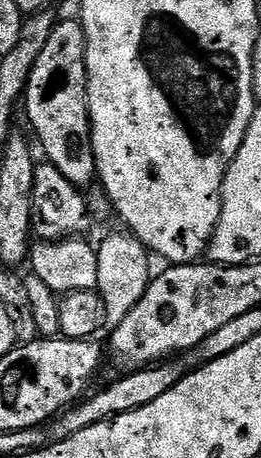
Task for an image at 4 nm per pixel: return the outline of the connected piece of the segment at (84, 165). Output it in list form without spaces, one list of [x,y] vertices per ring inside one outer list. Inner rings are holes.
[[[60,19],[53,34],[49,34],[49,42],[45,42],[45,50],[41,50],[41,58],[37,58],[37,66],[33,66],[33,74],[27,83],[25,108],[26,104],[27,120],[35,131],[34,139],[37,144],[39,139],[39,144],[47,155],[44,157],[50,164],[57,166],[57,170],[61,170],[61,174],[65,174],[65,178],[77,186],[94,181],[97,173],[91,145],[91,119],[87,109],[87,35],[78,19]]]

